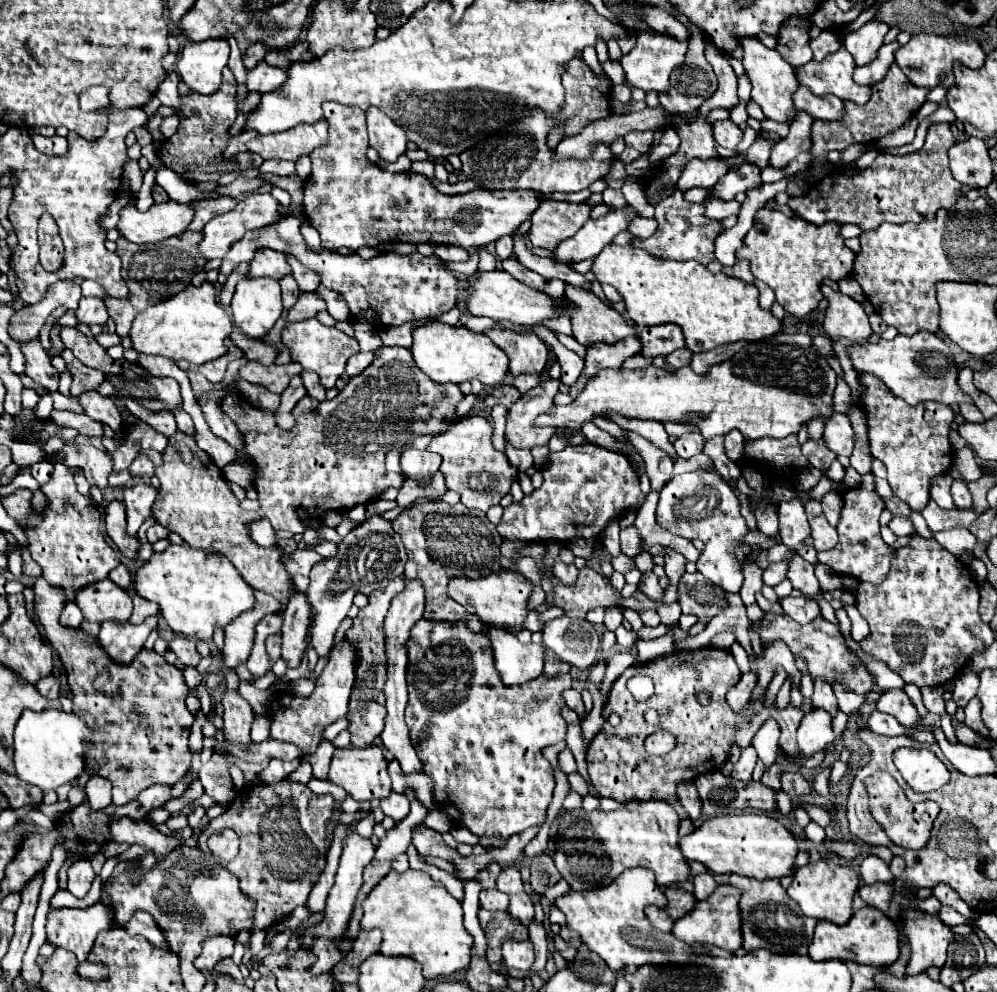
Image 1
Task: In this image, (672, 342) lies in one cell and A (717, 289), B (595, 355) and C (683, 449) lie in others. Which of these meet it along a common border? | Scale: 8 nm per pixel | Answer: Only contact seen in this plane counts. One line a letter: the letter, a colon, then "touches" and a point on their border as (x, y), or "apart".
A: touches (668, 322)
B: touches (640, 343)
C: apart

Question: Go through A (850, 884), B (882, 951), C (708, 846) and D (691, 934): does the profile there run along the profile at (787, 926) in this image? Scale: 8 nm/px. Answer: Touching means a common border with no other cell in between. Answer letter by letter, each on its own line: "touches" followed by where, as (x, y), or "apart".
A: touches (798, 907)
B: touches (812, 938)
C: touches (753, 877)
D: touches (740, 911)

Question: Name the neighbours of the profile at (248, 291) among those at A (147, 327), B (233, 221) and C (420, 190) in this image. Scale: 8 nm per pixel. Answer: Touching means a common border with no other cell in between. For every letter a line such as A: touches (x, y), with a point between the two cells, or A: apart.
A: touches (231, 318)
B: apart
C: apart

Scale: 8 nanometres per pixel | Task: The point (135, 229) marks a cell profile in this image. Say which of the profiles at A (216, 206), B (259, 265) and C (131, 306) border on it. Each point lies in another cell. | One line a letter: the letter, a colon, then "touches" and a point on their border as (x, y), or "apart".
A: touches (193, 216)
B: apart
C: touches (163, 239)

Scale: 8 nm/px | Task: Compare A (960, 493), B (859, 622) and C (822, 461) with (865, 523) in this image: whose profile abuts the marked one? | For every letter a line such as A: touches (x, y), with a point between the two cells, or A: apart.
A: apart
B: apart
C: apart

